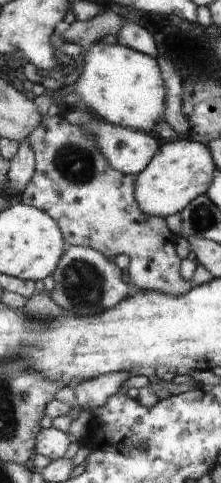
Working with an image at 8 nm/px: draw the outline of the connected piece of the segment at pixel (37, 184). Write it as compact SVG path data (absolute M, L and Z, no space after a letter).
M63 114L46 115L46 119L41 121L40 126L28 138L34 152L35 172L20 196L20 203L48 213L60 226L68 247L79 245L92 248L106 257L125 257L128 279L138 290L181 296L193 288L191 282L180 278L178 274L180 260L174 252L178 236L174 236L168 230L164 218L145 214L141 210L136 198L137 177L114 169L112 164L106 161L97 141L86 132L82 125L70 124Z

